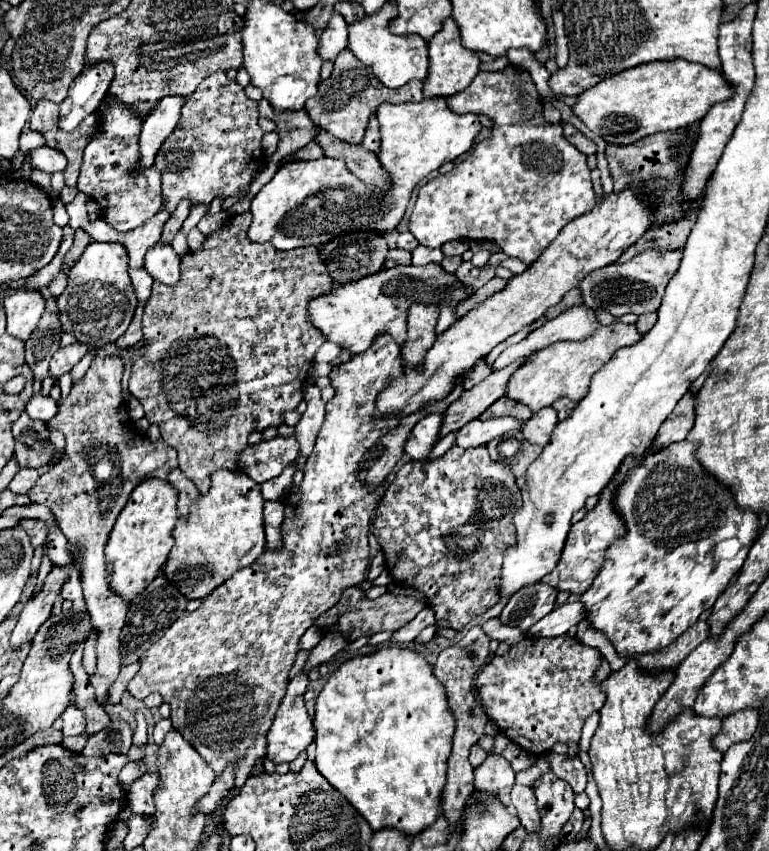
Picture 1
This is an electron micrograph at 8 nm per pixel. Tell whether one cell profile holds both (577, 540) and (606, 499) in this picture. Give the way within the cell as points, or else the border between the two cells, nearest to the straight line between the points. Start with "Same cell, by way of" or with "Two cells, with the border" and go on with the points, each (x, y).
Same cell, by way of (585, 523)

